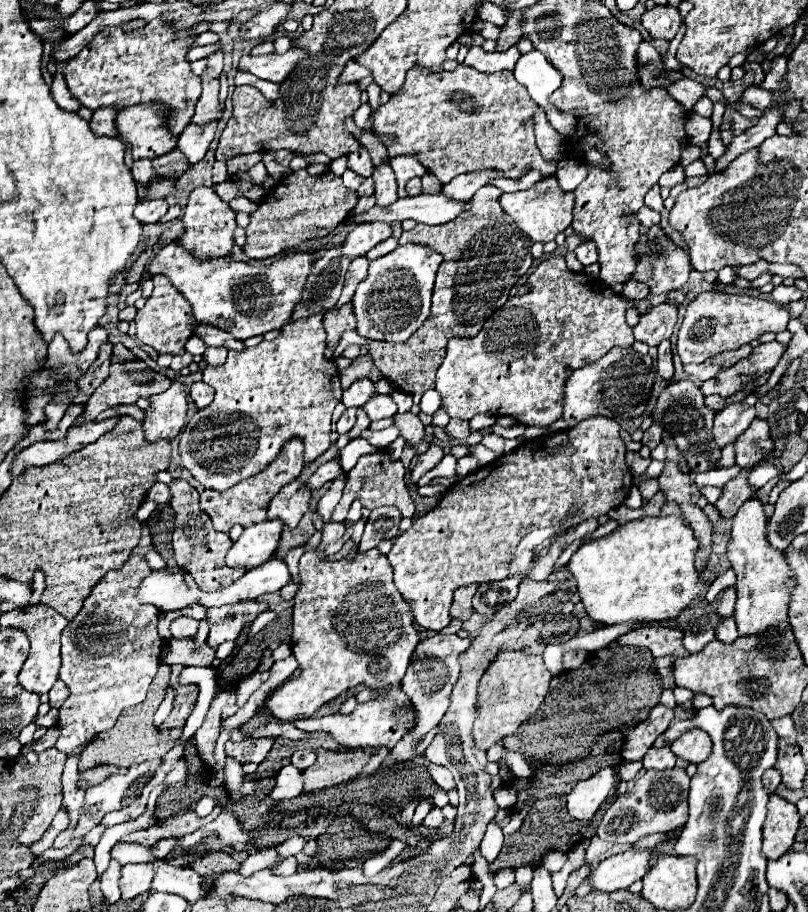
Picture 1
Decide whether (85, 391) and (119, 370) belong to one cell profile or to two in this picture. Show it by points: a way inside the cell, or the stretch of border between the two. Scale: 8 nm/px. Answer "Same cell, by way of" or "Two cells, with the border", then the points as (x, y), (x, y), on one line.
Two cells, with the border (84, 405), (89, 401), (91, 394), (93, 394), (93, 392), (105, 381), (105, 378), (109, 376), (112, 344)

